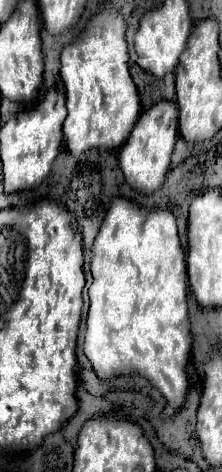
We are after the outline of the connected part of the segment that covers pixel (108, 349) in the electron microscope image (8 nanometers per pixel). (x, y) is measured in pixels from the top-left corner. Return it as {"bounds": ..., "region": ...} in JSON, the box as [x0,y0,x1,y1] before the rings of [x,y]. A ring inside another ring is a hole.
{"bounds":[85,198,193,418],"region":[[[115,198],[111,202],[111,208],[107,210],[107,216],[101,224],[101,230],[95,238],[93,244],[93,260],[91,260],[91,272],[93,272],[93,284],[89,288],[89,298],[91,298],[91,308],[89,308],[89,318],[87,318],[87,334],[85,334],[85,356],[89,358],[95,374],[99,380],[109,380],[109,378],[117,378],[123,374],[139,374],[145,380],[149,380],[167,400],[165,408],[163,408],[163,416],[171,418],[185,402],[189,388],[191,388],[191,378],[189,378],[189,360],[191,360],[191,346],[193,346],[193,334],[191,334],[191,326],[189,326],[189,314],[187,314],[187,264],[185,264],[185,252],[181,252],[181,240],[177,234],[177,222],[175,216],[169,210],[143,210],[139,206],[135,206],[133,202],[125,200],[125,198]]]}

